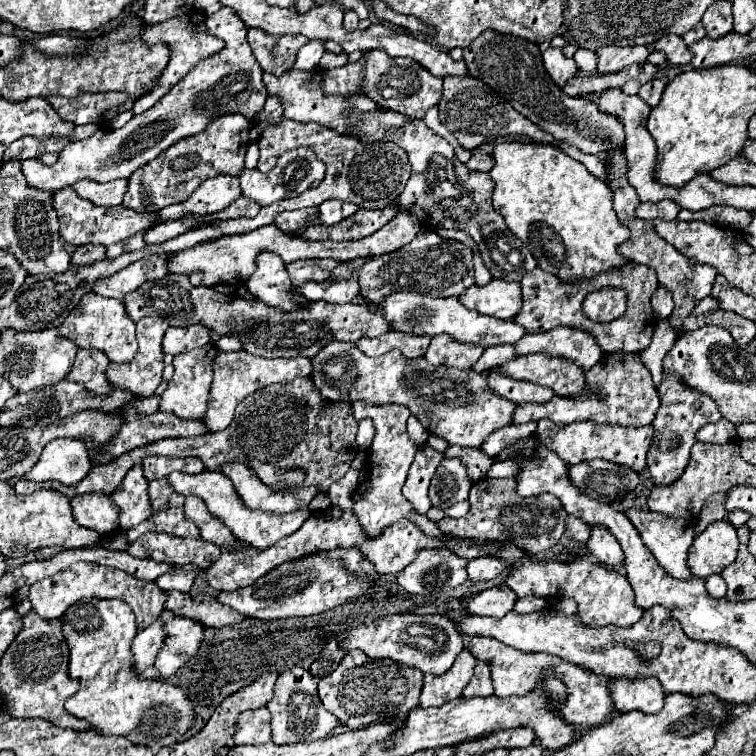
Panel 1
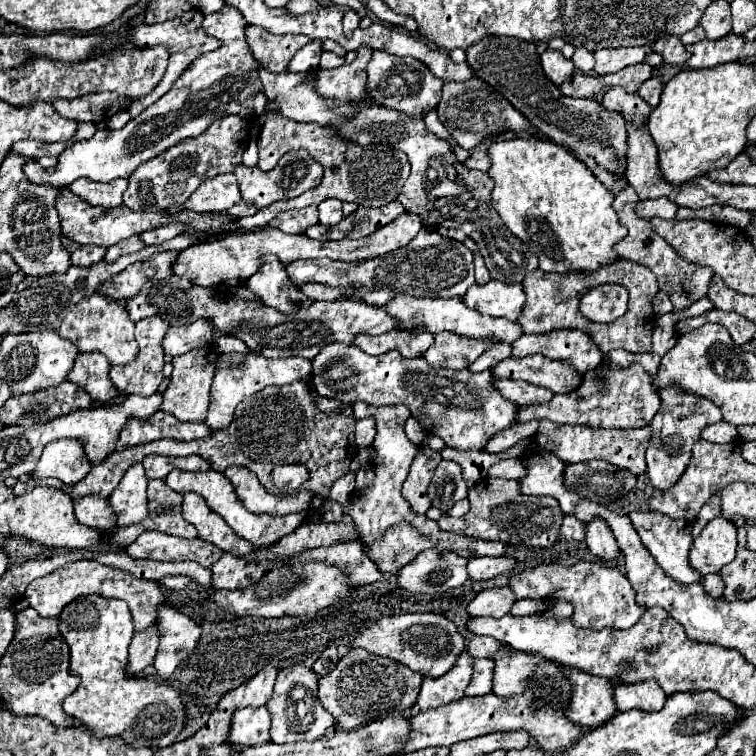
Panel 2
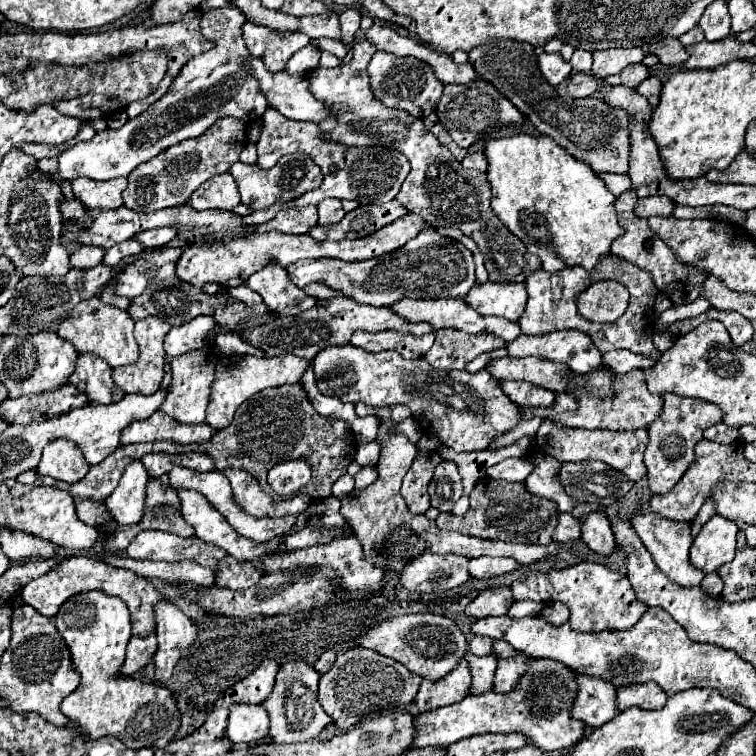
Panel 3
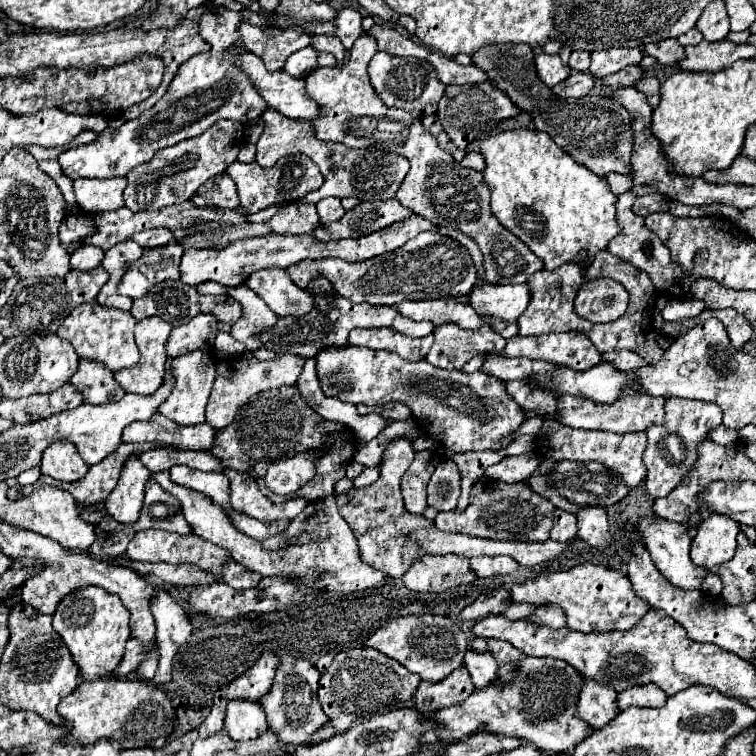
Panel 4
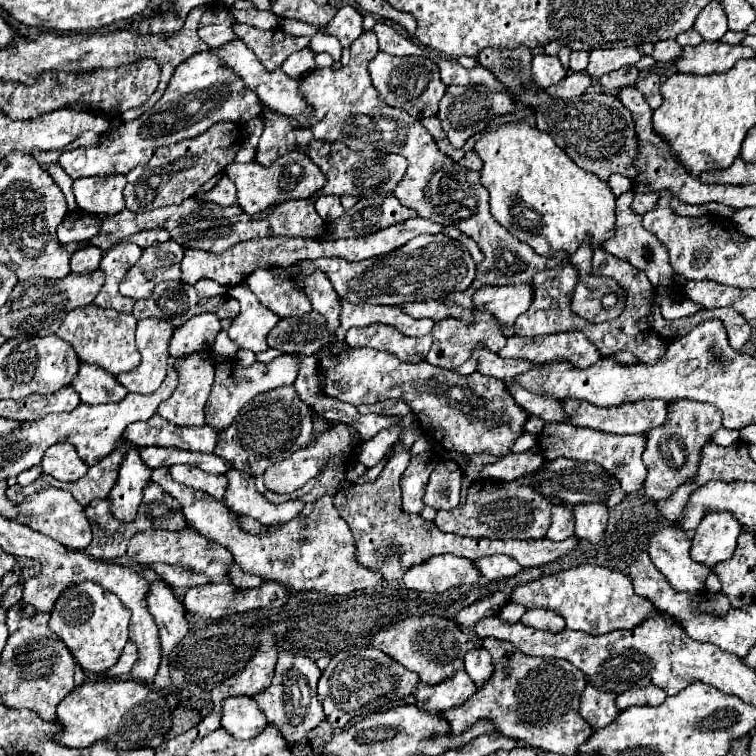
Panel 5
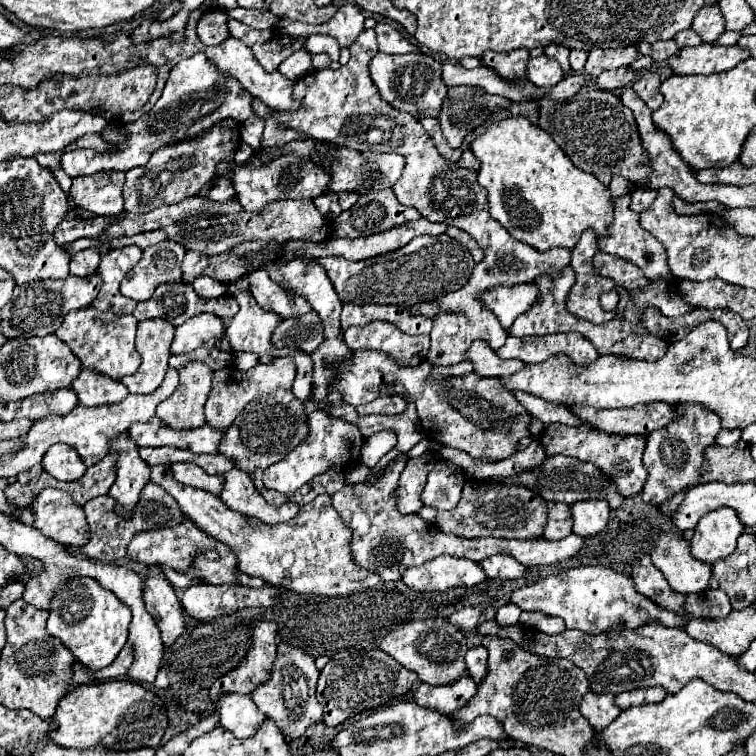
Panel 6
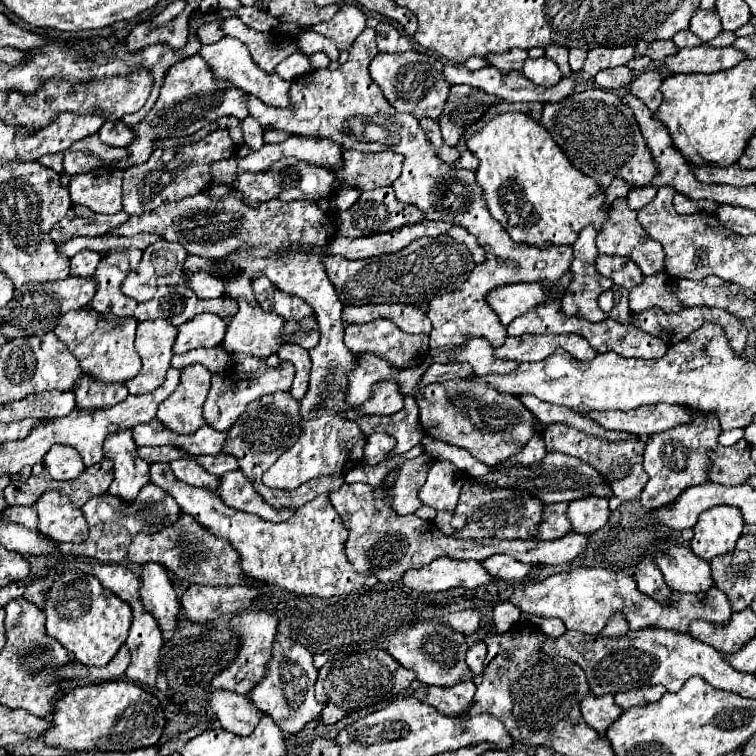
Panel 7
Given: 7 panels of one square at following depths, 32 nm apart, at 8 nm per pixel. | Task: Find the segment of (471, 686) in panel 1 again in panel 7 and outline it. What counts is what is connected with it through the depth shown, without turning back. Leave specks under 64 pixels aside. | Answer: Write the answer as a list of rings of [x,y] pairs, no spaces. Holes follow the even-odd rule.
[[[476,642],[468,648],[466,664],[470,666],[474,676],[480,676],[484,672],[484,658],[486,658],[486,644],[484,642]]]

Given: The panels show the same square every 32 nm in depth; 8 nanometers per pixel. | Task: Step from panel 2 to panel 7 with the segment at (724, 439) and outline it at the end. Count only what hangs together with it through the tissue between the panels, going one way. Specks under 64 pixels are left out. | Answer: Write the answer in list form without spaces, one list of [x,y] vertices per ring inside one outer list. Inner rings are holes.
[[[736,428],[736,430],[730,430],[730,432],[722,432],[720,438],[718,438],[718,444],[720,444],[720,446],[732,446],[732,444],[736,444],[742,436],[744,436],[744,430],[742,430],[742,428]]]

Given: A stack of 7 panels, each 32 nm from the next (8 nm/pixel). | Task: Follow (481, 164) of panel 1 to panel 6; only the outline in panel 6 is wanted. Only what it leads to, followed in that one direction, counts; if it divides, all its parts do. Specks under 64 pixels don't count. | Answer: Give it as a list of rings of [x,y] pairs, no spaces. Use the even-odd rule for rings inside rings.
[[[466,150],[466,152],[462,154],[462,158],[458,160],[458,166],[470,168],[470,170],[478,170],[478,168],[480,168],[480,162],[478,162],[478,158],[474,156],[472,150]]]

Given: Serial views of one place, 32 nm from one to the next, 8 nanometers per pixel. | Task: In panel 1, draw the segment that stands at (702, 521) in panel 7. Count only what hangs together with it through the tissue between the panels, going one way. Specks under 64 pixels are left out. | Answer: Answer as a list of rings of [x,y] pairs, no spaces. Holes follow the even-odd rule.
[[[712,522],[702,534],[698,534],[688,550],[688,570],[698,576],[706,578],[712,574],[720,574],[726,566],[736,560],[738,552],[738,536],[736,528],[726,522]]]

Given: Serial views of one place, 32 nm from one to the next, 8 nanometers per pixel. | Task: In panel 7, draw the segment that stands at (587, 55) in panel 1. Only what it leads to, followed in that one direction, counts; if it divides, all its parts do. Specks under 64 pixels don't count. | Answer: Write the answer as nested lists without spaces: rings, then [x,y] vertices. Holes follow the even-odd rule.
[[[570,48],[570,68],[572,68],[574,72],[580,72],[580,70],[582,70],[584,60],[586,60],[586,50]]]

